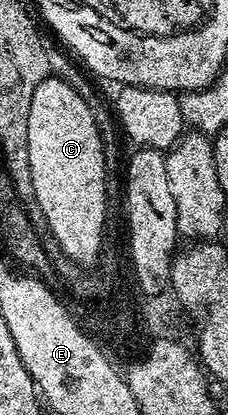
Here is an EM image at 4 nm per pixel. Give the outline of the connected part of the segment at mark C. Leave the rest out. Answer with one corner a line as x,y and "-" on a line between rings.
51,75
47,79
43,79
43,83
39,83
39,87
35,87
35,95
31,95
31,115
27,115
27,143
31,151
31,183
35,183
35,199
38,200
39,207
43,209
43,215
46,216
52,234
55,235
60,247
71,259
88,267
93,265
103,249
101,236
105,233
105,160
107,160
107,154
105,145
101,142
99,127
95,123
95,115
91,111
91,107
87,107
83,95
79,95
79,91
71,88
63,78

